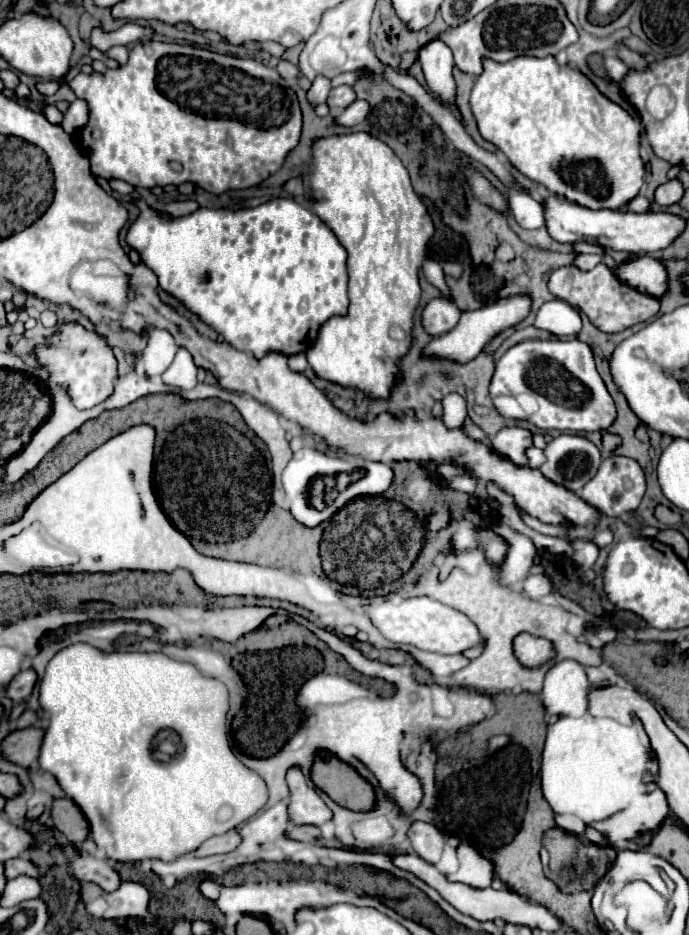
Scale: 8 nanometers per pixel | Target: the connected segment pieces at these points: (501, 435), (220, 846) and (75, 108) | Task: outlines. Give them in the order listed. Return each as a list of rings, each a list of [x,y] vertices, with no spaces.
[[[504,427],[490,439],[490,449],[518,467],[526,467],[528,459],[524,449],[532,445],[532,433],[524,427]]]
[[[226,831],[224,835],[218,837],[210,837],[208,841],[204,841],[200,845],[200,849],[196,851],[198,857],[206,857],[206,855],[216,855],[216,853],[230,853],[234,851],[238,845],[242,843],[242,837],[238,831]]]
[[[84,99],[72,101],[70,109],[64,113],[64,121],[62,121],[64,131],[74,133],[76,129],[82,129],[88,123],[88,115],[90,115],[90,107]]]

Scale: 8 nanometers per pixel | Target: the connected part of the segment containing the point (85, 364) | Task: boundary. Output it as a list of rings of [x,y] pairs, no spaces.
[[[68,323],[60,327],[58,335],[47,340],[52,341],[38,346],[38,361],[45,369],[52,371],[52,381],[68,387],[70,397],[78,409],[94,407],[112,393],[116,381],[116,359],[104,339],[100,339],[96,333],[86,331],[80,325]]]

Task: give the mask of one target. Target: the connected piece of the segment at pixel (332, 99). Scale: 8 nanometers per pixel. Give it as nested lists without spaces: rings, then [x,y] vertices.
[[[340,85],[340,87],[334,87],[334,89],[330,91],[330,95],[328,95],[328,101],[326,101],[326,103],[330,105],[330,109],[340,111],[340,109],[348,107],[354,99],[356,99],[354,89],[352,89],[352,87],[348,87],[348,85]]]

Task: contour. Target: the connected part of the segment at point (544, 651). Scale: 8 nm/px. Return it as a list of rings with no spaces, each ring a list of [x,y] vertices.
[[[518,633],[512,645],[514,645],[514,657],[526,669],[536,669],[556,655],[556,647],[552,641],[544,637],[534,637],[530,633]]]

